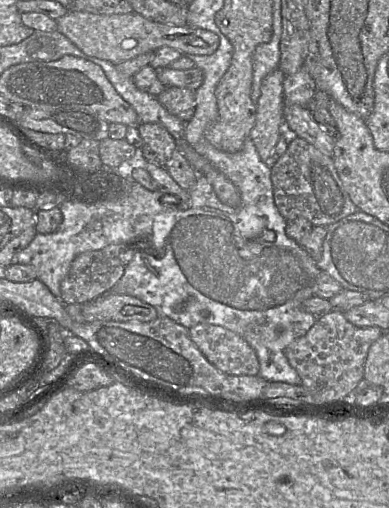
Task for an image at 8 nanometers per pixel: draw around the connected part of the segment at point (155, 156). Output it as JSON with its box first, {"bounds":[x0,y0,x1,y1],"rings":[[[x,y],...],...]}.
{"bounds":[137,123,177,167],"rings":[[[141,123],[137,129],[143,141],[141,157],[147,162],[165,167],[177,150],[176,138],[156,123]]]}

